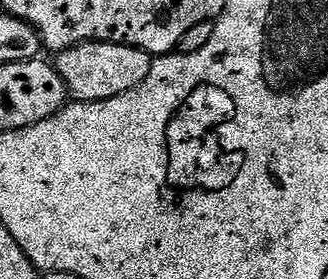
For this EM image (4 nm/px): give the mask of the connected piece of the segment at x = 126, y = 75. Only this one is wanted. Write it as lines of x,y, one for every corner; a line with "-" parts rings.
90,40
86,44
77,44
68,50
57,53
56,67
60,78
64,78
67,93
75,101
91,104
120,94
128,94
144,78
148,78
152,58
142,48
133,48
127,44
109,44

